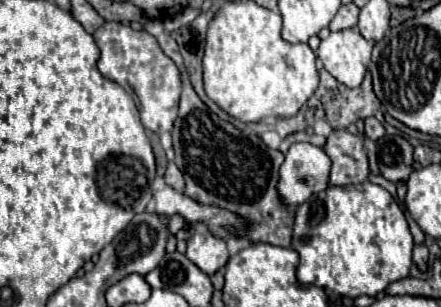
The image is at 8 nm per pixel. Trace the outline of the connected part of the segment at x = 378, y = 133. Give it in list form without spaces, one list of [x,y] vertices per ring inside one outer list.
[[[367,117],[367,119],[365,119],[365,135],[367,135],[369,139],[377,141],[377,139],[381,139],[381,137],[385,135],[385,129],[381,127],[381,123],[379,123],[375,117]]]

